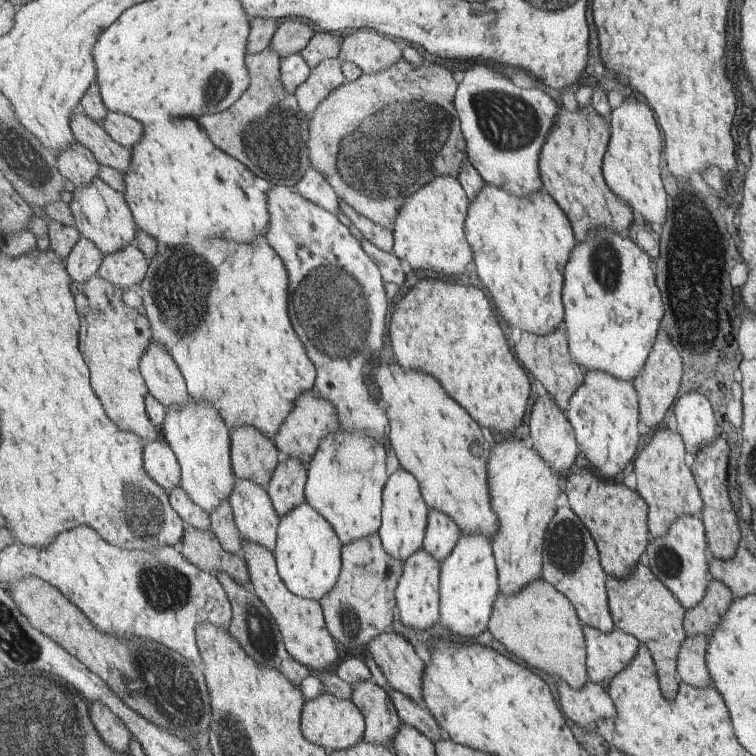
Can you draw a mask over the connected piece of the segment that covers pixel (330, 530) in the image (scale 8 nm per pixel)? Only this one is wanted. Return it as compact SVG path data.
M305 501L280 518L274 550L281 578L297 596L320 601L336 587L342 573L344 544L333 525Z

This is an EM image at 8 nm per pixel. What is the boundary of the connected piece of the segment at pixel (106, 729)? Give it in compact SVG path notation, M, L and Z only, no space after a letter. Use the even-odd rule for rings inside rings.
M95 701L91 704L93 722L97 725L97 730L106 740L110 747L122 753L129 752L129 742L131 742L132 732L126 727L124 720L121 720L117 713L105 705L104 702Z

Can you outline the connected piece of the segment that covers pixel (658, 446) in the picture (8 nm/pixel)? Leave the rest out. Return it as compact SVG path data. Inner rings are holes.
M656 429L647 445L634 458L633 472L636 488L648 502L648 525L652 536L663 536L672 524L683 515L702 516L704 500L690 465L684 436L678 429Z

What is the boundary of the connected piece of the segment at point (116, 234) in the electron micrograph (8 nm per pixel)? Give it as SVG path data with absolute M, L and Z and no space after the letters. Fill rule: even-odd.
M95 177L90 185L76 187L70 207L76 220L75 226L82 236L95 242L103 254L116 253L136 242L139 228L125 194L115 190L101 177Z

